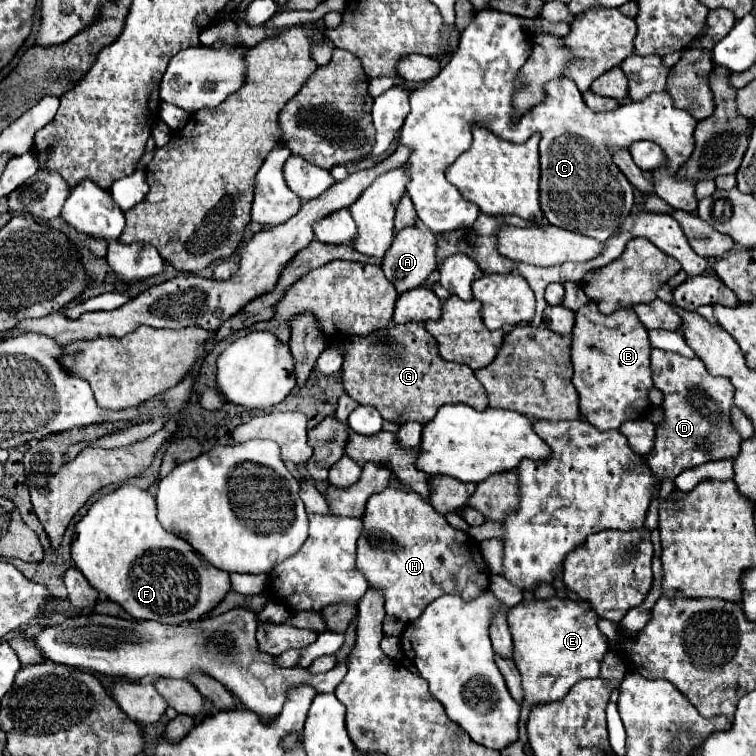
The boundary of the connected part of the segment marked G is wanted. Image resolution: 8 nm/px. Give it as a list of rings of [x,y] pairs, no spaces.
[[[390,324],[386,328],[378,328],[376,332],[368,336],[352,336],[348,342],[344,342],[346,354],[344,354],[344,364],[342,364],[342,386],[344,392],[354,398],[358,404],[374,406],[382,414],[384,420],[404,424],[404,422],[420,422],[426,424],[434,418],[438,408],[442,404],[456,404],[456,402],[466,402],[476,410],[488,408],[488,396],[484,392],[484,386],[476,380],[474,372],[466,364],[458,362],[448,362],[442,360],[438,354],[438,344],[436,340],[426,332],[424,324]]]

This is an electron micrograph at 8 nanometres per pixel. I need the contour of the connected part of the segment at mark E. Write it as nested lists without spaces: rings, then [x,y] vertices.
[[[552,596],[548,600],[532,598],[508,610],[508,626],[514,642],[514,662],[522,676],[522,716],[524,728],[530,710],[538,704],[562,700],[570,688],[582,678],[598,678],[600,664],[608,652],[608,640],[598,628],[598,614],[588,602]]]

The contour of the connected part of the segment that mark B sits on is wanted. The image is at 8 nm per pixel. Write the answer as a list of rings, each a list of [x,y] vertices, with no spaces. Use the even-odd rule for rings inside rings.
[[[592,302],[580,308],[580,312],[576,312],[576,324],[572,330],[572,368],[574,368],[572,384],[576,386],[580,396],[582,418],[586,418],[598,430],[620,428],[620,424],[626,420],[646,418],[642,414],[646,410],[650,412],[648,390],[654,386],[650,370],[650,352],[652,346],[648,340],[648,332],[640,324],[634,310],[628,308],[628,312],[614,312],[612,316],[604,316]]]

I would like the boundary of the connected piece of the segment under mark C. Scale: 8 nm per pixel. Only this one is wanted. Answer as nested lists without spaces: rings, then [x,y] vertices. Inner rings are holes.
[[[486,8],[484,12],[476,12],[474,20],[462,32],[456,54],[434,80],[416,88],[412,96],[404,86],[392,86],[374,100],[372,118],[376,144],[372,156],[382,154],[402,128],[400,144],[412,150],[406,162],[410,176],[406,190],[422,224],[440,234],[470,228],[478,218],[480,210],[476,204],[468,204],[444,176],[444,170],[470,146],[472,124],[492,128],[494,134],[510,142],[524,142],[534,132],[542,134],[540,206],[552,226],[592,236],[600,242],[620,230],[632,210],[632,184],[628,184],[626,176],[612,162],[608,146],[628,148],[634,140],[656,142],[666,156],[666,162],[652,172],[654,192],[672,208],[688,212],[698,208],[694,194],[696,182],[676,178],[678,170],[694,152],[694,128],[698,122],[688,112],[674,108],[670,96],[664,92],[656,92],[640,102],[620,104],[620,108],[612,112],[592,112],[584,104],[576,84],[570,78],[560,78],[544,86],[546,96],[536,108],[516,118],[512,98],[520,88],[518,74],[532,56],[532,48],[532,36],[524,32],[524,18]],[[408,96],[412,102],[410,114]]]

